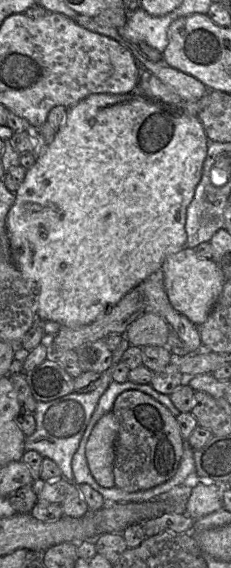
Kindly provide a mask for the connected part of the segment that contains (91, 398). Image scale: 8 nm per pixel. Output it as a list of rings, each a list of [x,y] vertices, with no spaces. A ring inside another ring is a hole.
[[[125,334],[115,351],[112,353],[112,362],[110,367],[100,374],[96,381],[95,388],[87,393],[71,393],[49,402],[37,402],[34,412],[35,431],[24,439],[24,449],[37,451],[43,458],[49,458],[54,461],[62,472],[62,476],[69,482],[73,482],[73,472],[71,461],[74,453],[78,449],[80,440],[87,424],[97,406],[97,403],[105,392],[110,382],[113,381],[112,373],[115,366],[121,361],[125,350],[130,346]]]

